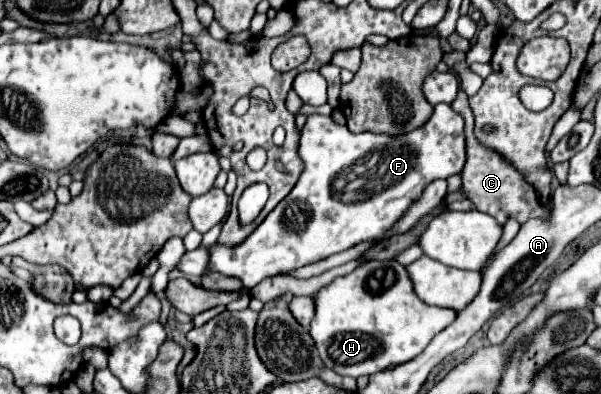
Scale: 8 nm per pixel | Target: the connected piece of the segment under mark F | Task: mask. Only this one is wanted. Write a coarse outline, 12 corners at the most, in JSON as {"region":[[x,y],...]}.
{"region":[[450,104],[390,136],[312,114],[292,192],[210,272],[268,276],[384,238],[466,164]]}

